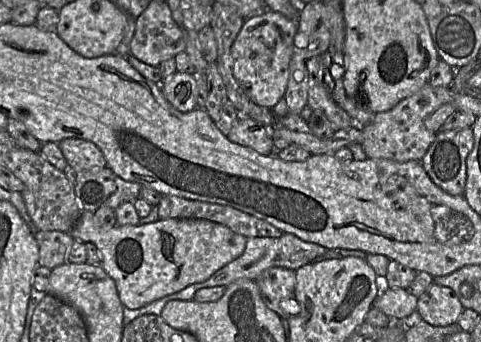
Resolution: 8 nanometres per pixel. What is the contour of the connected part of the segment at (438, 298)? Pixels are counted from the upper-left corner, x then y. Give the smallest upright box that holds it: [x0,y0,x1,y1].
[417,283,464,326]

